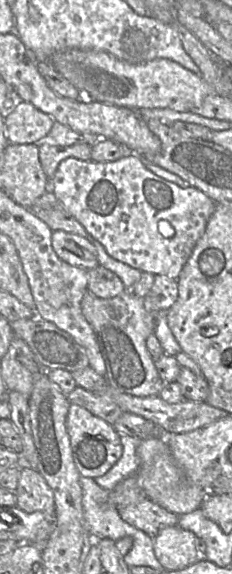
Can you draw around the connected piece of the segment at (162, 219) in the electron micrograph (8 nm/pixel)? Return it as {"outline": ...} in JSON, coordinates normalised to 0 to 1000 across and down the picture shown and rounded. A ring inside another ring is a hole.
{"outline":[[[556,268],[478,282],[272,279],[211,324],[276,362],[332,382],[371,402],[422,418],[466,443],[608,474],[763,486],[853,418],[879,408],[931,354],[832,324],[780,328],[655,301],[595,268]]]}

